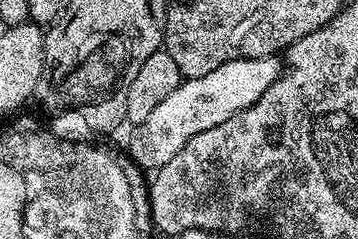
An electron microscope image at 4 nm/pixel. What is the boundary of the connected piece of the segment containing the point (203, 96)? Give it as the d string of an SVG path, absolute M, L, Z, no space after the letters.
M278 56L273 57L254 57L253 59L237 59L229 63L221 63L217 71L209 71L209 75L200 77L189 77L180 80L177 91L173 95L168 95L159 106L149 115L145 123L141 123L131 137L131 157L143 169L154 171L159 169L193 135L201 135L201 131L209 131L209 127L217 127L217 123L225 123L233 115L245 111L273 83L278 79L281 72L281 61Z

